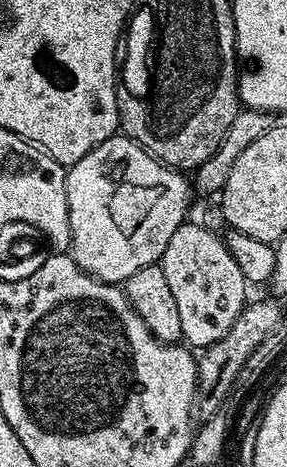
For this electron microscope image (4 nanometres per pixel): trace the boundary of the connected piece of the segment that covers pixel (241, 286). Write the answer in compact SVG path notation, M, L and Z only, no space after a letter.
M185 221L174 237L170 237L170 245L166 245L158 266L162 273L166 273L170 294L174 297L174 305L178 305L178 317L182 320L183 342L189 348L203 349L214 345L214 341L224 337L230 331L230 325L234 325L244 312L250 284L220 235Z

